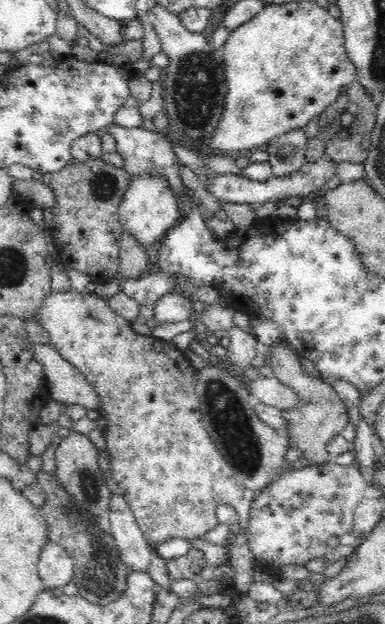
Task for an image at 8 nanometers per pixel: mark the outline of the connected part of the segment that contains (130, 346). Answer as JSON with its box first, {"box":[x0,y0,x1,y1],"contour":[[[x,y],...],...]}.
{"box":[37,290,255,594],"contour":[[[74,290],[67,292],[56,292],[44,299],[43,306],[40,311],[37,312],[42,319],[41,325],[46,329],[49,334],[49,339],[52,346],[60,352],[60,354],[72,363],[72,366],[76,367],[82,375],[84,375],[85,380],[96,390],[97,396],[100,398],[100,406],[98,406],[98,411],[101,412],[101,417],[107,418],[106,425],[102,426],[102,432],[106,440],[106,451],[111,456],[111,467],[108,471],[108,476],[115,478],[118,486],[124,489],[124,498],[128,507],[132,509],[134,513],[134,519],[136,519],[137,524],[140,526],[144,537],[148,541],[148,546],[154,549],[156,553],[157,546],[169,538],[181,538],[187,539],[189,541],[201,538],[205,533],[210,530],[214,530],[218,526],[218,517],[216,516],[215,510],[219,504],[227,504],[233,506],[238,513],[239,520],[242,522],[242,531],[238,536],[237,544],[235,546],[235,564],[237,570],[234,571],[233,582],[235,582],[234,589],[236,589],[240,594],[246,594],[252,584],[252,575],[255,569],[253,566],[253,556],[252,551],[247,545],[246,528],[248,528],[249,514],[251,511],[251,504],[253,501],[244,498],[245,487],[237,480],[234,474],[234,469],[226,462],[226,458],[222,456],[220,449],[210,440],[208,432],[204,428],[200,428],[200,400],[196,395],[196,377],[197,369],[195,369],[184,351],[178,350],[170,341],[162,340],[154,337],[153,335],[138,335],[131,328],[131,323],[125,320],[122,316],[114,313],[110,308],[106,300],[97,296],[96,294],[82,293]]]}

